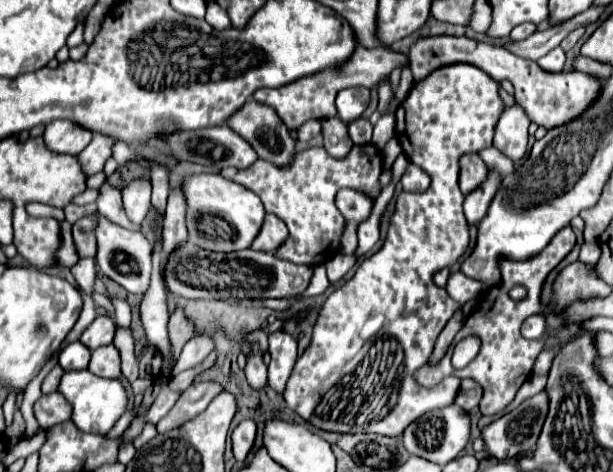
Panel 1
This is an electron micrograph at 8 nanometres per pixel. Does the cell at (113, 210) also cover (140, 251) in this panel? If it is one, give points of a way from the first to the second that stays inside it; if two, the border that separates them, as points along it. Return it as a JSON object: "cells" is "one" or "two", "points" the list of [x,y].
{"cells":"two","points":[[98,216],[107,218],[110,222],[113,222],[114,224],[121,226],[122,228],[126,228],[126,230],[141,232]]}

